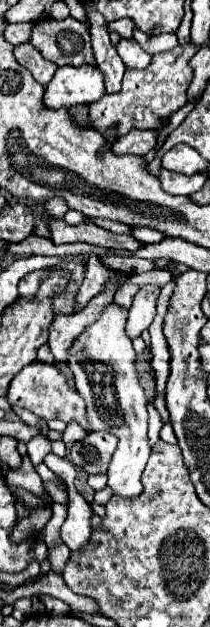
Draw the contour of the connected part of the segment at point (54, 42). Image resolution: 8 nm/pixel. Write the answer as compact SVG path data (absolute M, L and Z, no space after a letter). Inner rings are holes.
M52 17L38 21L32 27L30 43L36 45L42 55L54 65L94 65L94 51L90 45L90 31L86 23L68 17L56 21Z

